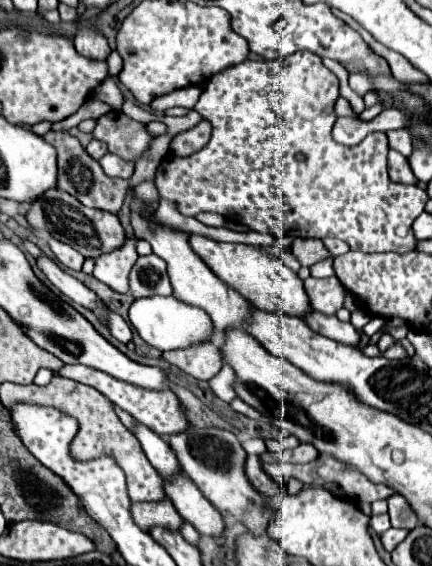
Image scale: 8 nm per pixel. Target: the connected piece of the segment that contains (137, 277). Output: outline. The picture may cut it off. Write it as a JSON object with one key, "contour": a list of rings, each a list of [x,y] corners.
{"contour":[[[154,254],[140,256],[130,272],[130,294],[134,298],[172,296],[166,262]]]}

